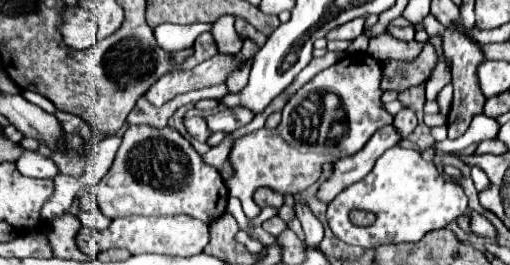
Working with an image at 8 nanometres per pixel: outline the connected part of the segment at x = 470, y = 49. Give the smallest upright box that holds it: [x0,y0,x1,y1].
[427,32,487,138]

